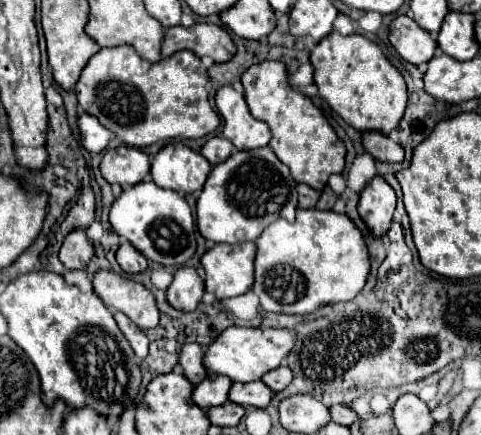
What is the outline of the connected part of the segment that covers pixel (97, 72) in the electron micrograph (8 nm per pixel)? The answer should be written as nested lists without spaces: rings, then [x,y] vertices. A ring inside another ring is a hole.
[[[116,46],[116,48],[102,48],[82,70],[82,76],[76,84],[78,104],[86,114],[98,118],[98,122],[112,130],[124,144],[134,148],[144,148],[154,142],[162,140],[186,140],[186,138],[202,138],[216,130],[220,124],[218,114],[208,104],[208,72],[202,66],[200,58],[190,50],[180,50],[170,58],[162,58],[160,62],[152,64],[140,58],[130,46]]]

